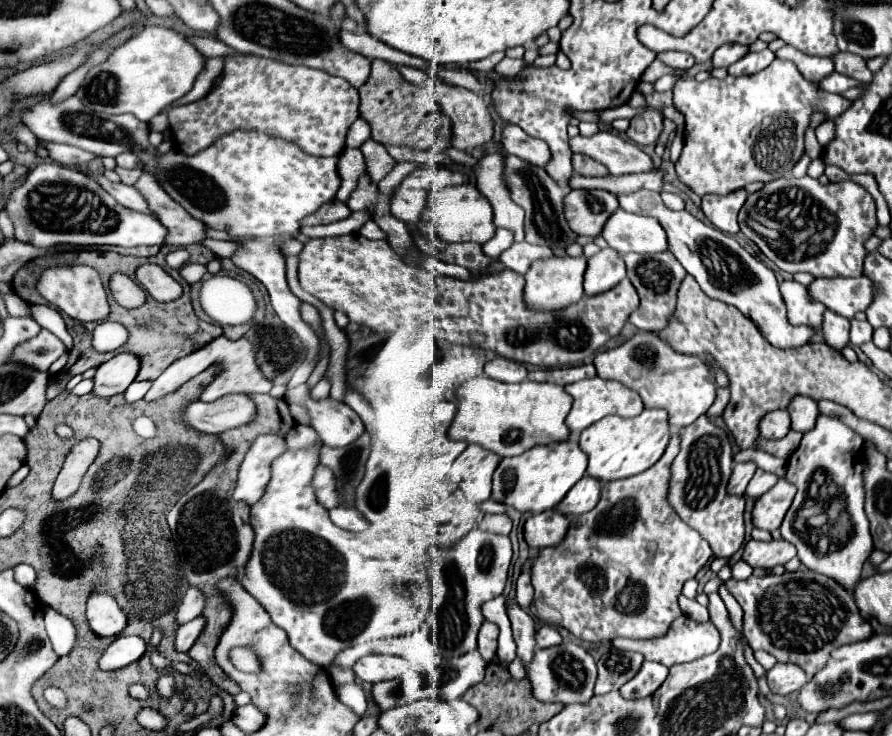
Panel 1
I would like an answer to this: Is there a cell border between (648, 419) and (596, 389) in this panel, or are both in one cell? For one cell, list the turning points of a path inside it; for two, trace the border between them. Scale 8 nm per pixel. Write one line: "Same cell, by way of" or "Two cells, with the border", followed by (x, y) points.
Two cells, with the border (577, 438), (585, 428), (590, 428), (593, 424), (598, 423), (599, 420), (605, 418), (605, 416), (617, 415), (630, 418), (638, 416), (644, 409)

